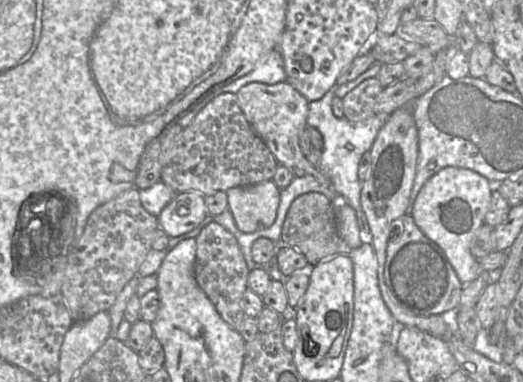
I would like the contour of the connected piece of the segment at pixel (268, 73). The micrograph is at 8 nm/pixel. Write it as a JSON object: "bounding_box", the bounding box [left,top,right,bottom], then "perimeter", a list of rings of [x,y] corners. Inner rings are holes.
{"bounding_box":[209,49,286,96],"perimeter":[[[273,49],[262,57],[251,72],[224,87],[215,87],[214,90],[210,90],[209,92],[213,92],[213,94],[217,93],[217,96],[224,93],[236,94],[242,86],[251,82],[272,85],[284,81],[286,81],[286,73],[282,55],[279,49]]]}

